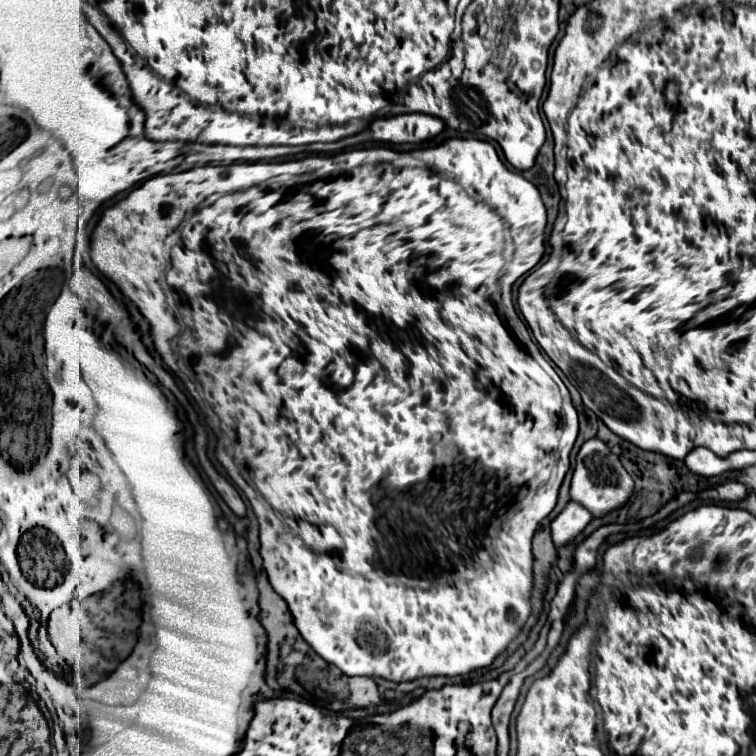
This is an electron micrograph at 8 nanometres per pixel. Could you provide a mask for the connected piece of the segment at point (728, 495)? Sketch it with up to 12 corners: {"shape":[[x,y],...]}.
{"shape":[[728,481],[718,487],[722,501],[738,503],[748,497],[744,483]]}

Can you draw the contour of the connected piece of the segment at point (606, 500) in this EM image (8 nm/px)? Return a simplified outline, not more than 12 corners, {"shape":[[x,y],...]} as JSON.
{"shape":[[598,437],[576,455],[570,497],[592,513],[624,507],[634,479]]}

